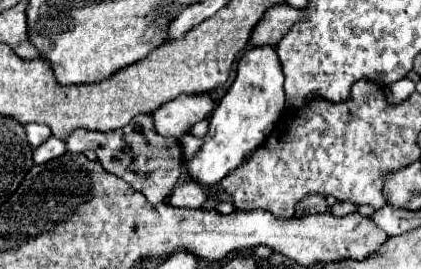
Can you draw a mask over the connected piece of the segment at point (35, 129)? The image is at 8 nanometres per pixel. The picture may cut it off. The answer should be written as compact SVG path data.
M26 124L26 136L30 140L32 148L38 148L42 142L46 142L52 132L50 128L46 128L46 124Z

